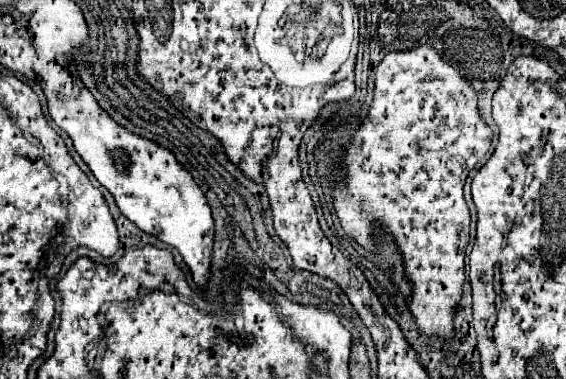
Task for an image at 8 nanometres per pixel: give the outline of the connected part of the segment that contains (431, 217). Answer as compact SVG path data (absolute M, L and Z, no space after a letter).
M420 46L410 52L388 52L376 68L376 88L370 114L354 134L354 142L344 156L346 184L344 188L334 188L334 206L340 224L358 244L372 250L374 224L382 224L384 230L394 234L404 254L406 276L414 284L410 310L428 336L454 336L452 316L462 296L464 252L470 242L470 212L462 188L470 170L486 156L492 144L492 130L480 118L476 102L478 94L470 82L462 78L458 68L446 62L434 48Z

